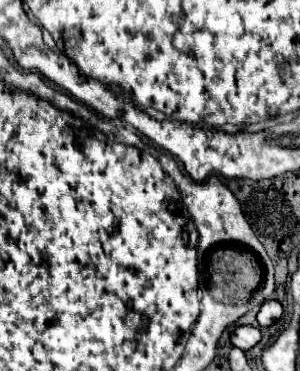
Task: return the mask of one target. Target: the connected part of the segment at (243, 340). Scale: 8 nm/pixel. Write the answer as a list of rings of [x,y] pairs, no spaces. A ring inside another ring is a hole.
[[[242,325],[242,327],[236,327],[232,331],[232,337],[230,337],[232,345],[242,349],[242,351],[248,351],[252,349],[258,341],[260,341],[260,329],[256,327],[250,327],[250,325]]]

